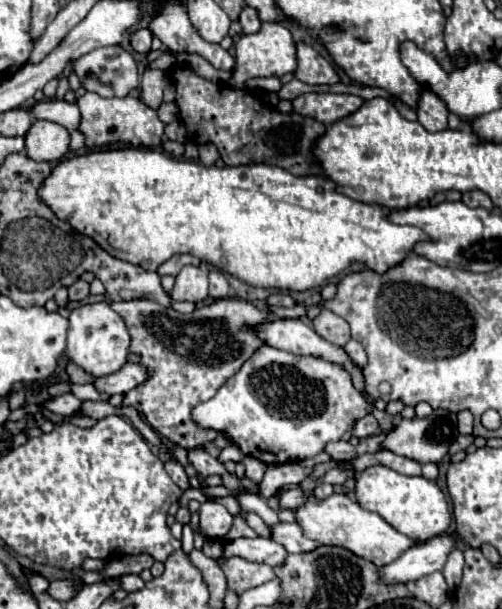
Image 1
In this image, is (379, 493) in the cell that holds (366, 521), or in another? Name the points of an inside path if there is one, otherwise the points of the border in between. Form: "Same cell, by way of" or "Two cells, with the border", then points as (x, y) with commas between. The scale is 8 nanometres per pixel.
Two cells, with the border (354, 499), (356, 502), (359, 502), (363, 509), (381, 515), (399, 533), (403, 533), (403, 535), (420, 542)

